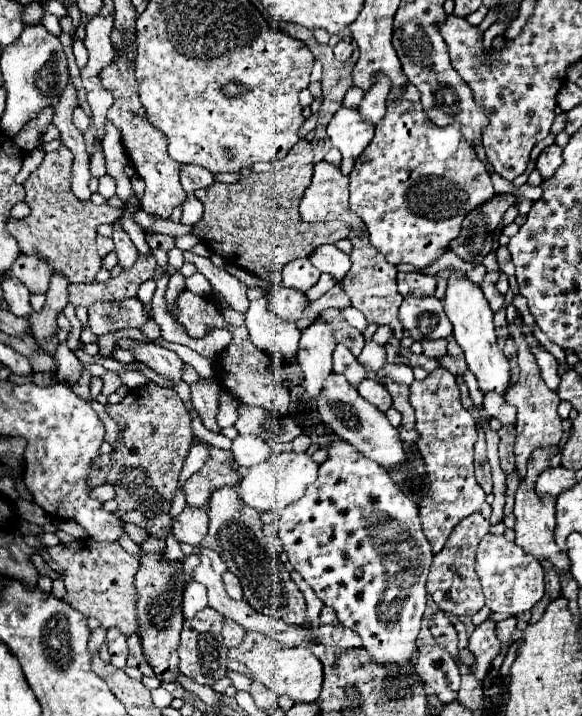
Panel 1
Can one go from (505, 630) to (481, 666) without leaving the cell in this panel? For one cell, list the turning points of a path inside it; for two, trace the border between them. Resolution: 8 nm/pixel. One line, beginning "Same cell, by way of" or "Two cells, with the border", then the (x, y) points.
Two cells, with the border (497, 623), (495, 633), (498, 637), (498, 640), (501, 642), (501, 647)

